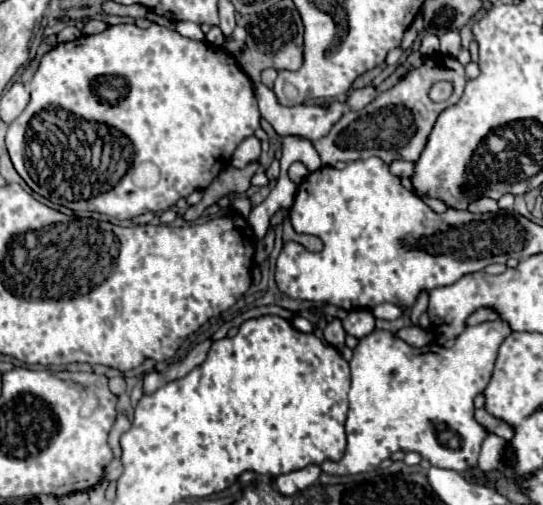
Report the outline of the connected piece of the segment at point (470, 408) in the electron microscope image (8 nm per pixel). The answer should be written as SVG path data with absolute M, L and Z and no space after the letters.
M487 321L481 325L465 327L463 333L457 337L453 347L443 347L439 343L429 343L417 349L395 337L393 331L373 331L371 335L359 339L357 347L353 349L351 365L351 391L349 391L349 411L345 421L347 433L347 449L339 463L325 461L321 463L321 471L329 475L355 475L373 471L379 463L391 457L397 451L409 453L415 451L423 459L427 459L435 467L453 469L463 473L465 467L475 467L481 443L485 439L485 429L475 421L474 399L483 393L487 381L491 379L495 357L499 345L511 335L511 327L505 321Z

